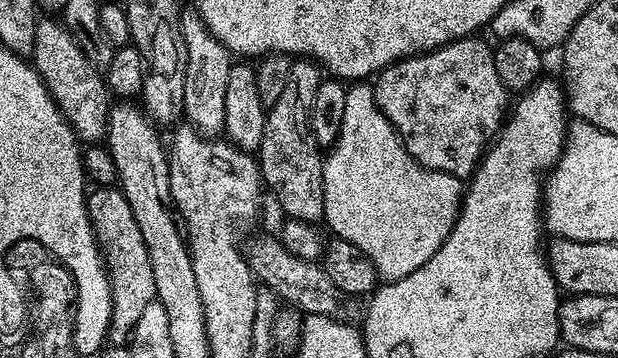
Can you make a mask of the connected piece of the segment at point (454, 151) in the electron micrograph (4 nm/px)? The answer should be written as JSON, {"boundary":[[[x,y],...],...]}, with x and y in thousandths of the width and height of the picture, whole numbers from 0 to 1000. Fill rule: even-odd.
{"boundary":[[[778,103],[738,109],[688,154],[667,154],[663,165],[633,179],[608,212],[604,268],[626,341],[641,360],[663,444],[691,478],[712,478],[735,494],[759,494],[773,475],[785,408],[806,385],[820,332],[820,257],[814,226],[807,226],[798,142]]]}

